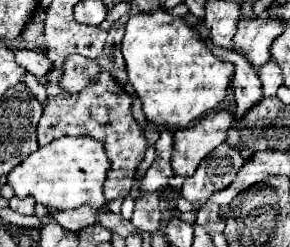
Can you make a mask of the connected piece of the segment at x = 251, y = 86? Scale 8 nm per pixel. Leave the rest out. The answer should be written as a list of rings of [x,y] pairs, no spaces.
[[[208,42],[208,46],[212,48],[214,54],[218,54],[218,58],[232,62],[236,66],[236,72],[234,72],[234,78],[232,78],[234,100],[236,100],[236,114],[234,116],[242,118],[252,106],[256,106],[264,98],[258,72],[242,54],[226,50],[226,48],[214,48],[212,42]]]

